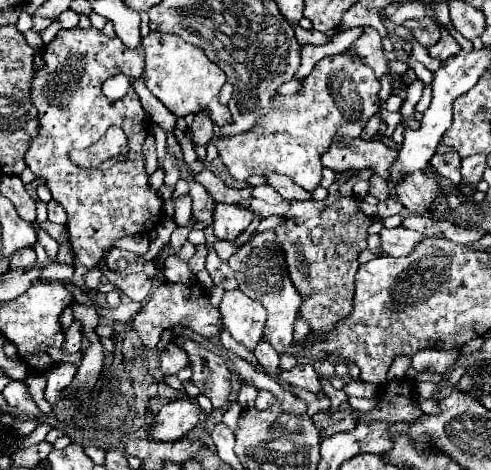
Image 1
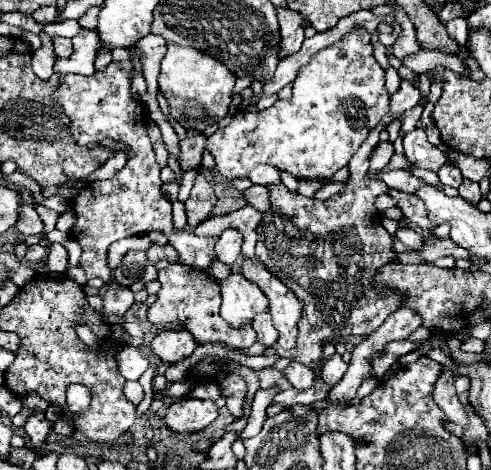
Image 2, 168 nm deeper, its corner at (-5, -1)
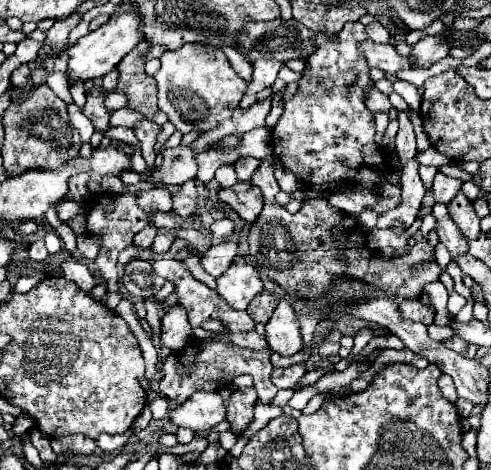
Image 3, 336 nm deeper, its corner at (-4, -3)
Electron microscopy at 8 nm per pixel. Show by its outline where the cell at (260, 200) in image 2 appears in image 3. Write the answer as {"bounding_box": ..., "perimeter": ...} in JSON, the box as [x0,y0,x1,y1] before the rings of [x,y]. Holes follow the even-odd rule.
{"bounding_box":[219,183,263,223],"perimeter":[[[237,183],[219,191],[219,199],[229,203],[243,221],[253,223],[263,209],[263,195],[253,183]]]}

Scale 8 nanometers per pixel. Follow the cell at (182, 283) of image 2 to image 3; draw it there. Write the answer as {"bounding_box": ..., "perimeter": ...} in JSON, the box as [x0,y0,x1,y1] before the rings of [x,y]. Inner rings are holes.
{"bounding_box":[153,259,255,333],"perimeter":[[[159,259],[153,263],[153,269],[159,277],[163,277],[165,281],[173,283],[175,285],[175,293],[179,297],[179,305],[183,305],[183,309],[187,311],[189,315],[189,323],[191,327],[201,327],[205,321],[209,319],[215,319],[219,323],[223,323],[231,333],[249,333],[255,329],[255,321],[245,313],[245,311],[235,311],[231,309],[219,295],[215,295],[215,291],[211,287],[207,287],[205,283],[197,281],[189,271],[187,267],[181,263],[181,261],[175,261],[175,259]]]}

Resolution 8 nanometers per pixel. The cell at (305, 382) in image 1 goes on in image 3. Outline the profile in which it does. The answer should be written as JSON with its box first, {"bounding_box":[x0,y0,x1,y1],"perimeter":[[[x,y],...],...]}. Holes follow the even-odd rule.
{"bounding_box":[271,365,307,389],"perimeter":[[[291,365],[285,369],[273,369],[271,381],[279,387],[279,389],[293,389],[293,385],[307,373],[305,365]]]}

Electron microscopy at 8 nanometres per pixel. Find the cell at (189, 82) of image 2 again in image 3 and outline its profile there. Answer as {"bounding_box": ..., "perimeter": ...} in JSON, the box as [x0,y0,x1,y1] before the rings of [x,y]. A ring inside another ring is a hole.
{"bounding_box":[155,43,247,131],"perimeter":[[[187,43],[177,51],[165,51],[161,55],[161,69],[155,73],[159,109],[169,117],[177,131],[211,131],[223,119],[233,115],[233,109],[239,105],[247,85],[233,71],[229,59],[221,49]]]}

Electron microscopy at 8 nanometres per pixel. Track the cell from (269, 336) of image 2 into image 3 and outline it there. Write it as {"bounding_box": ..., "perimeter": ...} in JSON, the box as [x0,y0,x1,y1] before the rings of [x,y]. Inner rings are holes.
{"bounding_box":[247,291,275,323],"perimeter":[[[261,291],[247,307],[247,313],[253,317],[255,323],[267,323],[269,317],[273,315],[275,309],[275,299],[269,291]]]}

